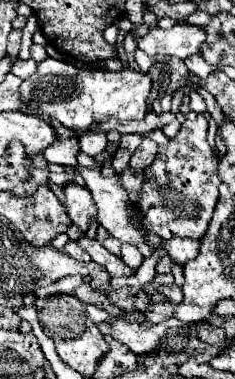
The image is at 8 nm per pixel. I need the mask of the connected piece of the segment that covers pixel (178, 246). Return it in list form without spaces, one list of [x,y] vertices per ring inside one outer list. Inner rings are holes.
[[[173,237],[169,241],[163,241],[163,245],[157,245],[157,247],[163,247],[175,263],[183,265],[191,259],[197,257],[197,251],[199,251],[199,241],[191,241],[191,239],[179,239],[179,237]]]

